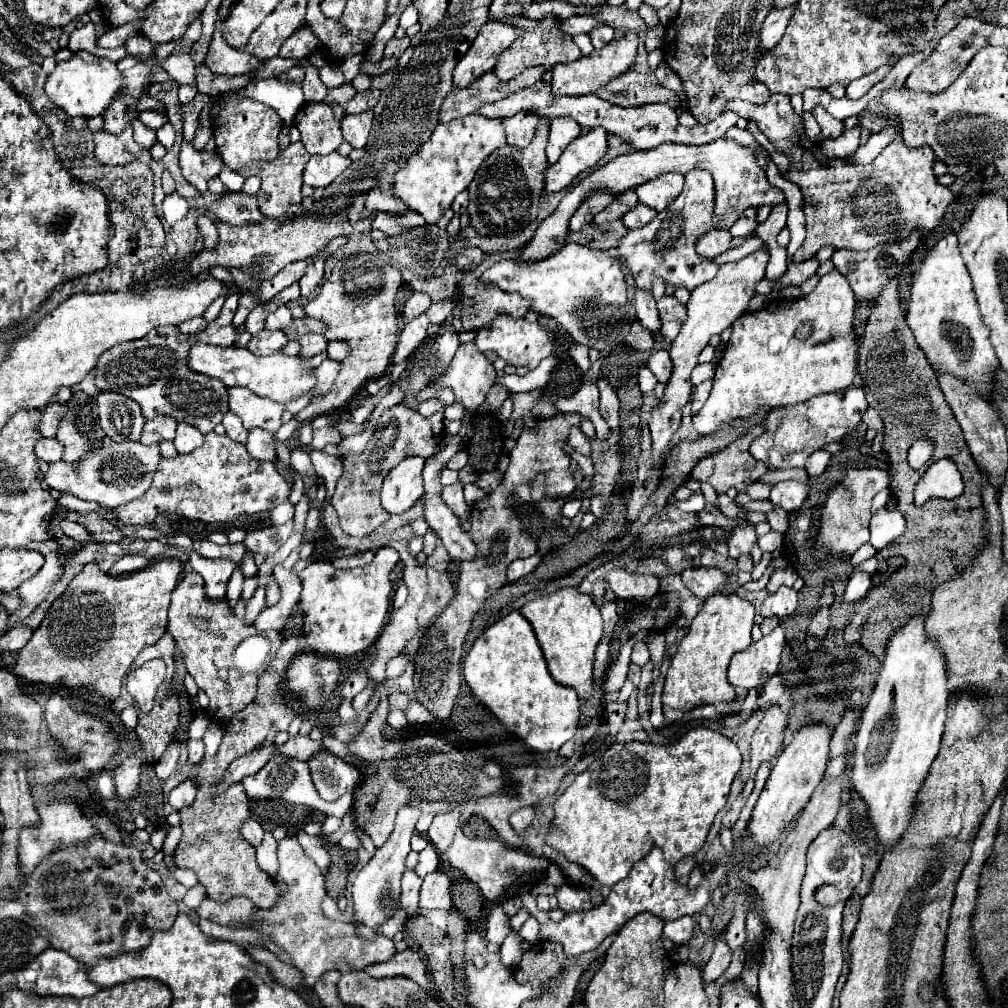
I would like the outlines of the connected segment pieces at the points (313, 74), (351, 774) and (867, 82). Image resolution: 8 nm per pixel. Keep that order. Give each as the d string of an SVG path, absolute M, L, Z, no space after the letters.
M305 66L305 80L303 80L303 94L307 102L319 102L325 98L327 88L319 80L319 70Z
M323 752L311 758L309 768L319 796L327 802L333 802L343 794L353 792L353 788L359 784L359 770L339 760L331 752Z
M891 56L889 60L887 60L887 64L883 64L881 68L877 68L873 74L869 74L869 76L865 76L865 78L861 78L861 80L855 80L853 84L849 84L849 98L851 100L859 100L863 94L867 94L875 84L879 84L887 74L889 74L889 70L891 70L891 66L895 66L895 62L899 60L899 56Z

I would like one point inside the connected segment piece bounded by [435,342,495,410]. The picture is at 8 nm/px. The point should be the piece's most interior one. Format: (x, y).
(470, 375)

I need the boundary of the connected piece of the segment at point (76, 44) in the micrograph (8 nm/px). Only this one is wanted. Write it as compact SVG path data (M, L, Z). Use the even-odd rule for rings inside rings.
M89 22L89 24L83 24L83 26L79 26L79 28L73 30L71 40L69 40L69 50L73 50L73 52L87 50L87 52L91 52L91 54L103 56L103 48L99 48L95 42L97 42L95 24Z

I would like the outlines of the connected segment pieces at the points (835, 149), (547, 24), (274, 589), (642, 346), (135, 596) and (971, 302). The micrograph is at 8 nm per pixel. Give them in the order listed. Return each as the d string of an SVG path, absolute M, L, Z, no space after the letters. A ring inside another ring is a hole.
M855 126L853 130L843 132L838 138L824 139L821 142L821 148L823 148L823 152L827 152L829 158L853 156L859 148L859 134L861 134L861 128Z
M553 16L541 20L533 30L517 30L517 40L499 56L497 64L495 64L495 74L501 76L501 80L509 80L517 74L521 74L525 68L533 68L533 66L545 66L545 68L553 68L559 62L573 62L581 56L581 50L575 46L573 38L569 34L563 34L557 28L557 20Z
M273 576L267 578L267 606L273 606L279 602L279 586Z
M633 320L627 332L627 344L635 350L651 350L653 348L653 334L641 326L639 320Z
M165 558L165 560L157 560L157 562L153 562L153 564L149 564L149 566L145 566L143 570L137 570L137 572L127 572L127 574L121 574L121 576L117 576L117 578L111 578L111 576L107 576L105 572L101 572L99 570L99 566L97 564L87 564L73 580L71 580L71 584L67 586L67 590L53 602L53 606L49 608L49 612L45 614L45 618L43 618L43 622L41 622L41 626L33 632L33 636L31 636L31 640L27 642L27 646L19 652L19 656L17 656L17 664L11 668L11 672L15 674L15 676L19 676L19 678L25 678L25 680L29 680L29 682L43 682L43 684L67 684L67 686L87 686L87 688L91 688L91 690L97 690L105 700L117 700L117 696L119 696L119 690L121 690L121 684L123 684L123 676L125 676L125 672L129 670L129 666L135 662L135 658L137 658L137 654L145 648L145 646L151 646L151 644L155 644L163 634L165 634L165 630L167 630L167 612L169 612L169 602L171 602L171 592L175 590L175 586L177 586L177 582L179 582L179 578L181 578L181 572L183 572L183 562L181 560L177 560L177 558Z
M953 232L945 234L919 262L911 280L911 296L905 318L931 364L939 364L943 372L967 378L975 386L977 394L989 396L991 372L997 366L997 356L989 340L989 328L983 324L971 276L967 274Z

